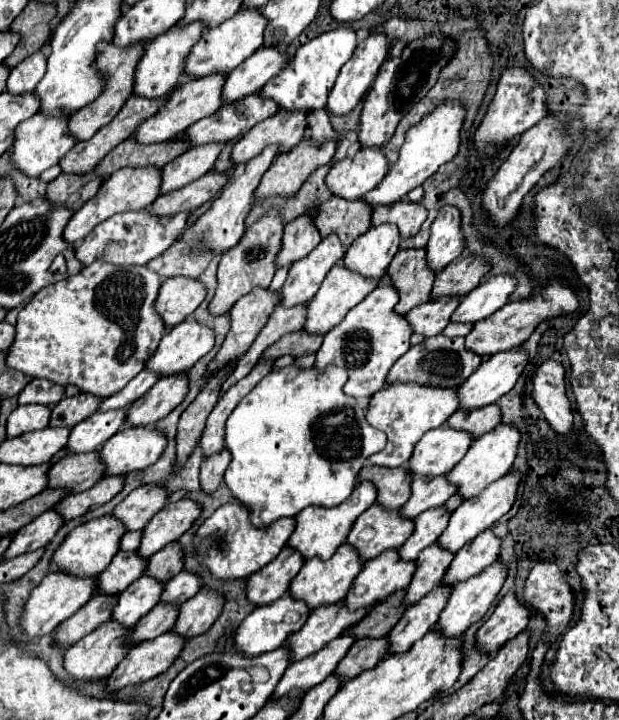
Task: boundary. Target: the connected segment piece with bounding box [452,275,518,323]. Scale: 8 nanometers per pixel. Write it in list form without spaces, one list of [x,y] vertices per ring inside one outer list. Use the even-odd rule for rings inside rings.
[[[512,275],[486,277],[484,283],[480,283],[476,289],[472,289],[468,295],[464,295],[460,307],[452,315],[452,321],[476,323],[476,321],[492,315],[494,311],[498,311],[502,305],[508,303],[516,285],[518,285],[518,281]]]

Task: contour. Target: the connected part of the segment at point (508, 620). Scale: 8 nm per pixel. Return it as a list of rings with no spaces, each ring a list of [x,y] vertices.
[[[508,591],[496,605],[492,617],[478,631],[478,651],[496,653],[506,641],[526,629],[530,609],[518,601],[514,591]]]

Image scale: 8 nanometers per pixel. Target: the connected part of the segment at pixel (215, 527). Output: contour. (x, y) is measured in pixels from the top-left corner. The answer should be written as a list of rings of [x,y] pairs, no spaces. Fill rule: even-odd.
[[[234,501],[216,509],[214,515],[204,521],[204,525],[194,535],[194,545],[198,545],[198,559],[208,565],[208,569],[216,579],[222,581],[244,579],[260,571],[262,565],[270,563],[286,547],[294,527],[296,527],[296,519],[284,517],[280,521],[274,521],[268,527],[256,529],[250,523],[250,513],[246,511],[246,507]]]

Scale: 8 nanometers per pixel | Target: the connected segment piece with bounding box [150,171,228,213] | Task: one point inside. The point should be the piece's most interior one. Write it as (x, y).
(191, 196)

